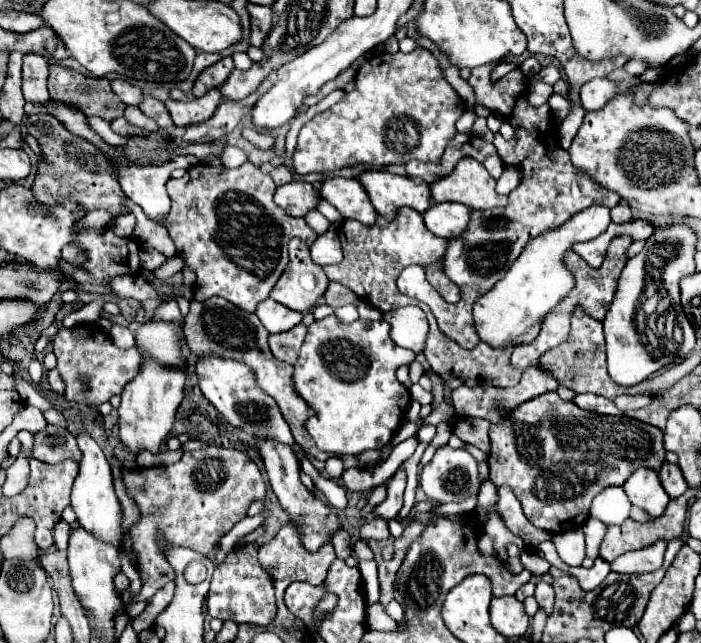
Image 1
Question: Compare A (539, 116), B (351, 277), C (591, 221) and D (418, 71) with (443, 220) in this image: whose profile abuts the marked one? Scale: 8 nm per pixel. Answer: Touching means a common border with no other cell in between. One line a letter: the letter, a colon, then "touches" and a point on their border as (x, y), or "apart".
A: touches (465, 229)
B: touches (431, 231)
C: apart
D: apart

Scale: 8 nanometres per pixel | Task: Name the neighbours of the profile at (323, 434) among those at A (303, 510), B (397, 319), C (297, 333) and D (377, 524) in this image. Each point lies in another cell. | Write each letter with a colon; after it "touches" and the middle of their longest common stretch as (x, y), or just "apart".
A: apart
B: touches (395, 341)
C: touches (300, 346)
D: apart

